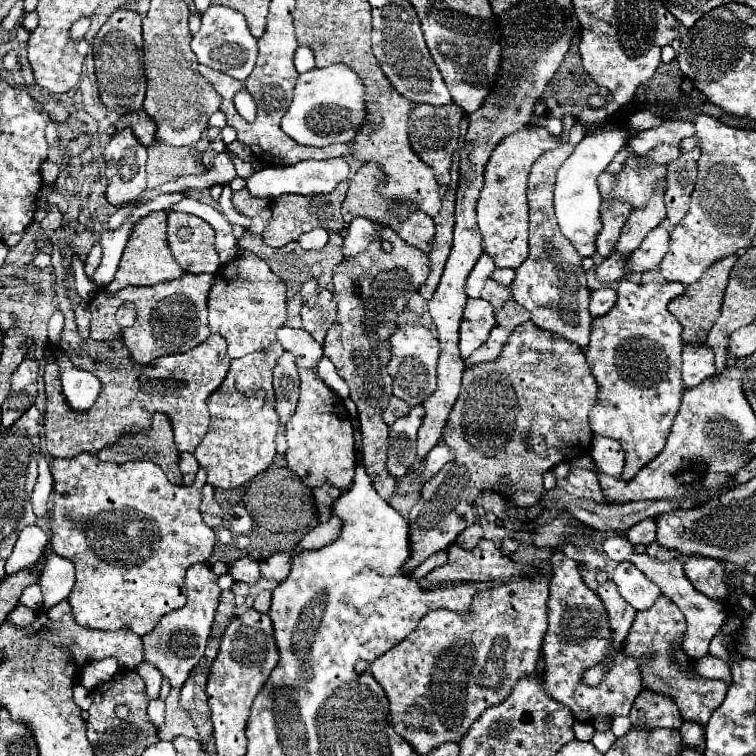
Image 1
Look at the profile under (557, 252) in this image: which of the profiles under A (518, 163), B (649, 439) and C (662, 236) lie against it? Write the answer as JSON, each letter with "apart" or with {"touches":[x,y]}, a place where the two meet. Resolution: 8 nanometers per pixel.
{"A":{"touches":[541,154]},"B":{"touches":[589,334]},"C":"apart"}

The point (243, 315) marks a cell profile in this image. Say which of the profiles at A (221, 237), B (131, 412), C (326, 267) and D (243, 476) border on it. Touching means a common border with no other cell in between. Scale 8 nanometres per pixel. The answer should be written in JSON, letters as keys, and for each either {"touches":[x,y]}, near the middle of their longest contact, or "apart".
{"A":{"touches":[232,259]},"B":{"touches":[226,343]},"C":{"touches":[274,274]},"D":{"touches":[254,352]}}

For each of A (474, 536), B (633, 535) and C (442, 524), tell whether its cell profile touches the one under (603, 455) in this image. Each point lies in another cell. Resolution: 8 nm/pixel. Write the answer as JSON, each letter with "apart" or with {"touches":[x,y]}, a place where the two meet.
{"A":"apart","B":"apart","C":{"touches":[591,444]}}

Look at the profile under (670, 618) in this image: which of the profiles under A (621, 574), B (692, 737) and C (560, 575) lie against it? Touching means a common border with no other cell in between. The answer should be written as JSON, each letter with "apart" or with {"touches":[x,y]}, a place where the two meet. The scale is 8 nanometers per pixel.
{"A":{"touches":[650,606]},"B":{"touches":[694,721]},"C":{"touches":[637,667]}}

